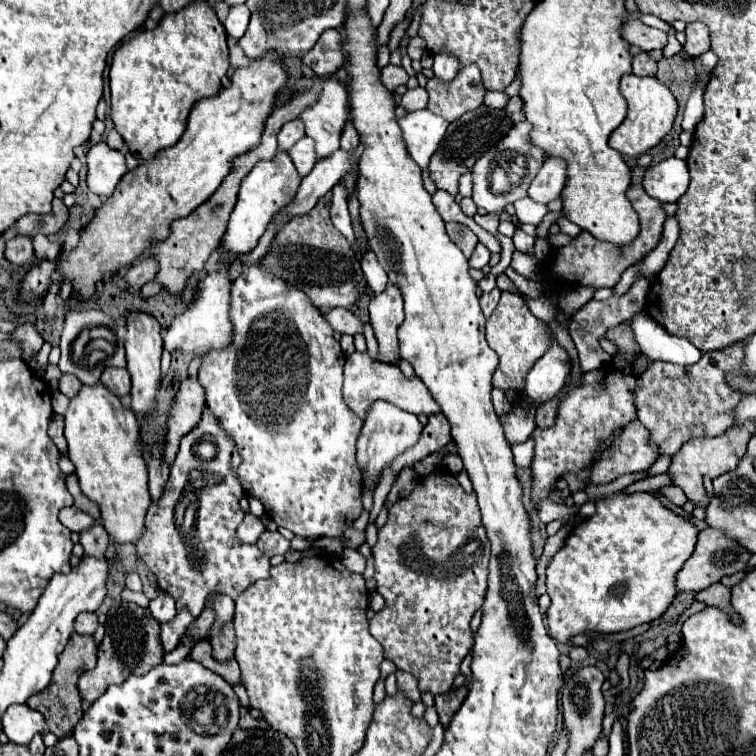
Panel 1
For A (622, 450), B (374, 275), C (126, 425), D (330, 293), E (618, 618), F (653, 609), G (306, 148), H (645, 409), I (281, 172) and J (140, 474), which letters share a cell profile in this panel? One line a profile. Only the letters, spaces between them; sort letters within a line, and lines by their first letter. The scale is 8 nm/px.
A
B
C J
D
E F
G
H
I

